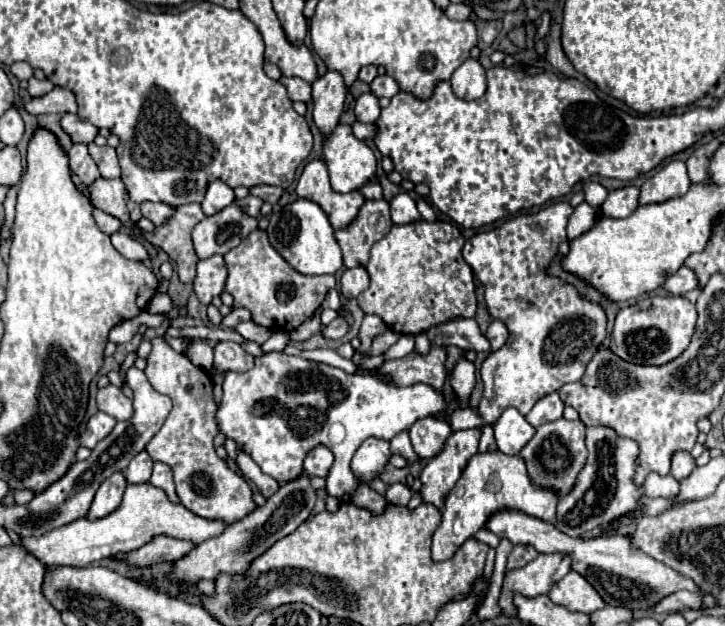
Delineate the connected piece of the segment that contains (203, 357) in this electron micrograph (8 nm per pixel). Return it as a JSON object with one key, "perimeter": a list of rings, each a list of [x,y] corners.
{"perimeter":[[[190,340],[184,356],[188,356],[188,360],[194,366],[204,368],[206,372],[212,370],[212,348],[210,348],[208,342],[204,342],[204,340]]]}

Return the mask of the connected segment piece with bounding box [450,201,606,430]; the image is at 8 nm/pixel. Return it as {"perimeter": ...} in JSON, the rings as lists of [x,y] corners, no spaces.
{"perimeter":[[[558,202],[540,210],[538,214],[516,216],[512,220],[506,220],[500,228],[474,234],[472,238],[466,240],[462,248],[464,260],[470,264],[470,268],[486,288],[486,306],[490,310],[490,316],[502,320],[508,326],[510,338],[500,350],[490,352],[488,358],[482,362],[480,366],[480,376],[484,382],[482,402],[478,410],[456,410],[450,418],[454,430],[494,424],[500,418],[500,414],[510,406],[518,408],[520,414],[526,416],[542,396],[556,392],[560,386],[568,382],[580,380],[588,360],[600,348],[606,336],[604,310],[598,304],[592,304],[582,296],[578,296],[578,292],[570,284],[558,278],[550,278],[544,272],[548,262],[558,254],[558,244],[567,240],[566,227],[572,212],[573,209],[568,202]]]}

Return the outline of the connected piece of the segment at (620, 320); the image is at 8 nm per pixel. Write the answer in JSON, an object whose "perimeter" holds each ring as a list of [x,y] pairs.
{"perimeter":[[[654,296],[636,302],[634,306],[626,306],[618,312],[610,350],[626,362],[634,364],[652,364],[660,366],[668,360],[674,360],[688,348],[690,338],[696,328],[696,308],[684,296]]]}

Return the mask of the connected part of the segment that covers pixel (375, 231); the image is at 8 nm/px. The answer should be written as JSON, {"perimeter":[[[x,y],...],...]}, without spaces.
{"perimeter":[[[386,200],[366,202],[358,218],[344,230],[336,230],[336,240],[344,254],[346,268],[358,268],[368,264],[370,248],[376,240],[384,238],[392,228],[390,208]]]}

